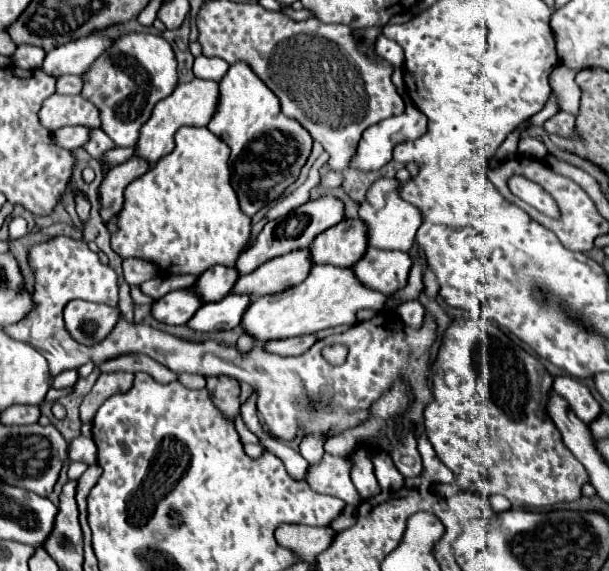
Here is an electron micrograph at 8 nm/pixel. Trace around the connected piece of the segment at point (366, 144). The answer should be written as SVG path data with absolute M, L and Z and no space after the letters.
M395 69L391 79L397 90L405 98L405 111L401 115L397 115L397 117L391 117L391 119L385 119L381 123L375 123L375 125L371 125L365 131L365 135L359 141L355 159L351 159L351 169L377 171L377 169L381 169L383 165L387 165L391 161L391 153L393 153L395 145L399 145L403 141L409 141L409 139L419 139L419 137L423 137L423 133L427 133L427 117L423 117L423 113L419 113L419 109L415 109L413 101L407 96L402 69Z

